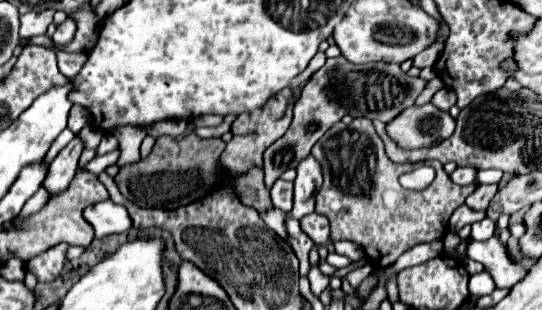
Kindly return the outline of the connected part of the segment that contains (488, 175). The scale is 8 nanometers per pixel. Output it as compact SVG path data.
M498 169L477 171L477 181L479 184L498 184L503 172Z

